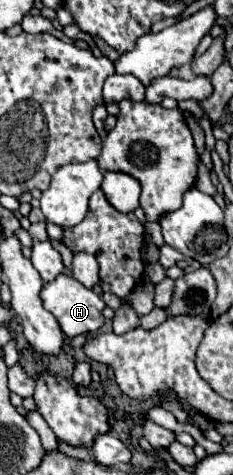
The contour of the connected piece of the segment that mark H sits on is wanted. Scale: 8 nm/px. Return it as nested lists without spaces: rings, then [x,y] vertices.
[[[60,273],[54,281],[44,283],[40,291],[40,299],[42,299],[42,305],[58,319],[60,329],[66,333],[66,337],[90,335],[90,333],[96,333],[104,325],[102,309],[106,307],[106,303],[92,289],[84,287],[80,281],[76,281],[74,277],[66,273]]]

